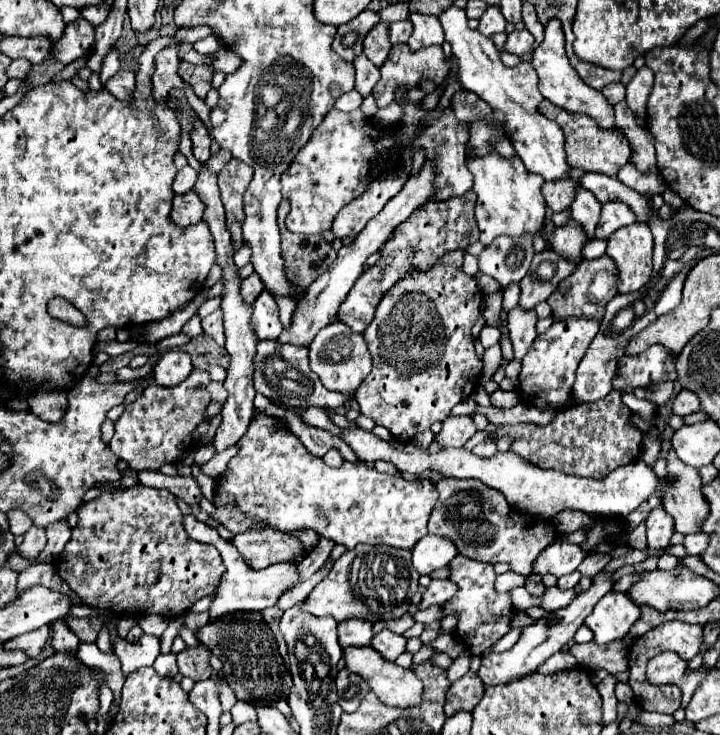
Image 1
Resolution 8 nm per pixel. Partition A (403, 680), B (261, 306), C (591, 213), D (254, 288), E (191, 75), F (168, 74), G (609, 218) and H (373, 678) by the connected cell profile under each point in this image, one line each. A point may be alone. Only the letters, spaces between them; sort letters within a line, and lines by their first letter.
A H
B
C
D
E
F
G

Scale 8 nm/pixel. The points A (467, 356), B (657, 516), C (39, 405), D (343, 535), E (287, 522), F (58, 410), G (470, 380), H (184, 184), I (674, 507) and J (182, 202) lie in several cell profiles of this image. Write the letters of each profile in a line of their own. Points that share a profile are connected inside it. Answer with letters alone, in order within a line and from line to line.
A G
B
C F
D E
H
I
J

